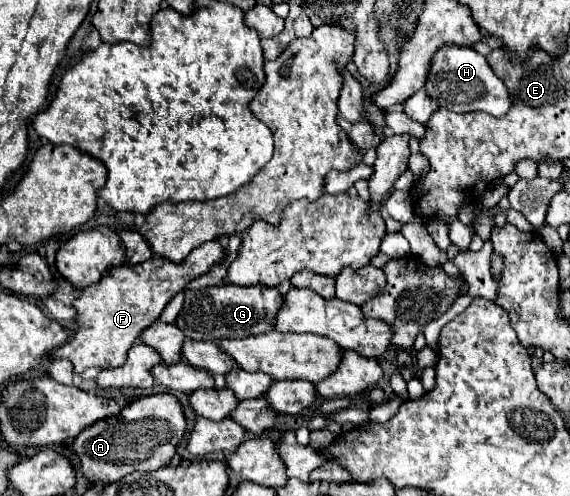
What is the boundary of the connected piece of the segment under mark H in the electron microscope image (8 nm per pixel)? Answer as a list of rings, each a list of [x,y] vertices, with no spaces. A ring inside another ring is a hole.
[[[444,46],[432,58],[432,70],[426,82],[426,92],[438,100],[440,106],[452,112],[476,112],[482,110],[490,116],[504,116],[510,108],[510,96],[504,82],[492,72],[486,58],[472,48]]]

